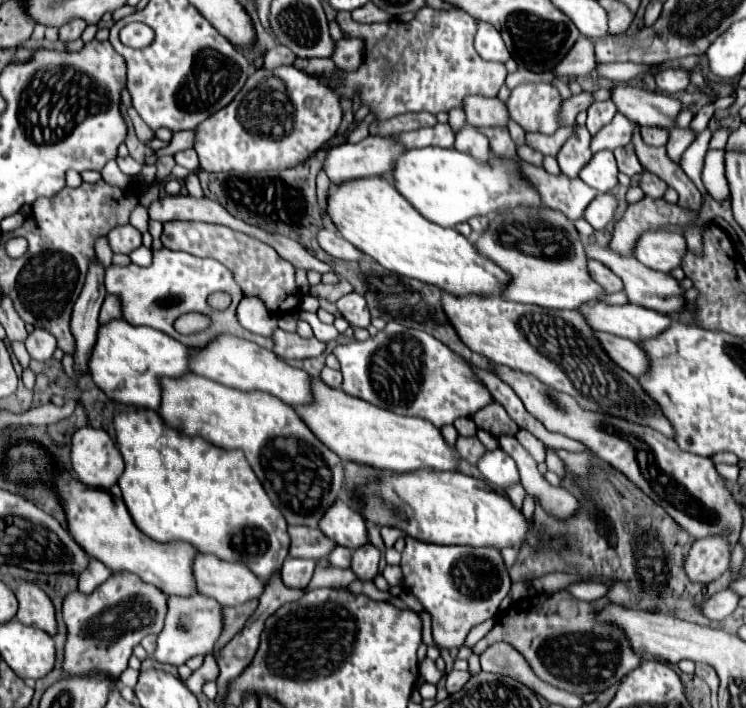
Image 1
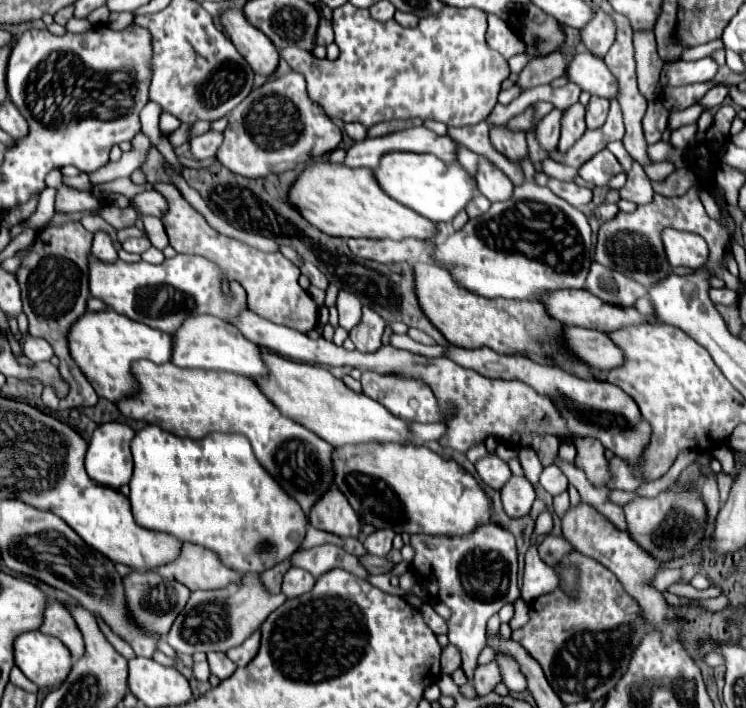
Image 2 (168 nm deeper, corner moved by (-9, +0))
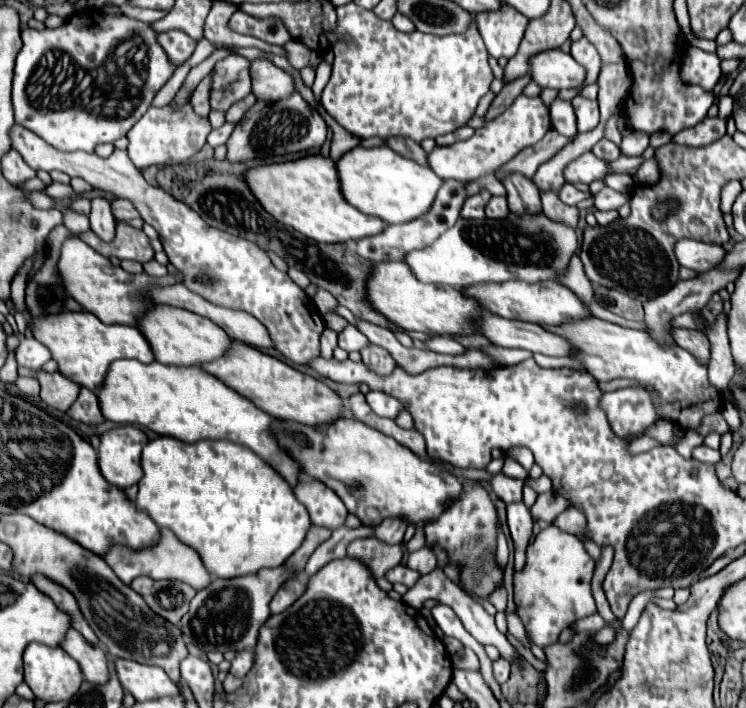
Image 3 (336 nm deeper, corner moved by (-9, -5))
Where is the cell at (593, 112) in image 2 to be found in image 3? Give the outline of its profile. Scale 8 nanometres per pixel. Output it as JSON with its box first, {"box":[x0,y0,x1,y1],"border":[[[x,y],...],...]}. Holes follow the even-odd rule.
{"box":[572,94,600,132],"border":[[[578,94],[578,96],[572,98],[572,106],[574,106],[574,112],[576,112],[578,132],[588,132],[588,130],[596,128],[596,124],[600,122],[600,112],[598,112],[596,100],[588,100],[588,98]]]}

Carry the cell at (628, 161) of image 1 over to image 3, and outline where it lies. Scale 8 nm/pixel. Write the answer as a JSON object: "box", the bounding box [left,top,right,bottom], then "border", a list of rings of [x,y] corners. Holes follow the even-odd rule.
{"box":[592,138,620,162],"border":[[[602,138],[602,140],[592,148],[592,154],[596,154],[598,158],[610,162],[610,160],[616,160],[616,158],[620,156],[620,148],[618,148],[614,142]]]}

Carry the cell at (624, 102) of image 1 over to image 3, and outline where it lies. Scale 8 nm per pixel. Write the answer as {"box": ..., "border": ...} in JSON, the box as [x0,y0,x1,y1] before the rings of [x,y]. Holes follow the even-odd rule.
{"box":[528,50,584,88],"border":[[[546,50],[528,60],[528,74],[532,82],[542,88],[572,88],[584,82],[584,68],[562,50]]]}

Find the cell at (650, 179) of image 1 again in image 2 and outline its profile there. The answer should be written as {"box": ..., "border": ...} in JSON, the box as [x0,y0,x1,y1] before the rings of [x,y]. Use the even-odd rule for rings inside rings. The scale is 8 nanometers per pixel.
{"box":[620,163,654,205],"border":[[[634,163],[632,171],[628,173],[628,181],[620,189],[620,197],[628,199],[628,201],[634,201],[638,205],[652,203],[652,199],[654,199],[652,181],[650,181],[650,177],[646,175],[646,171],[638,163]]]}

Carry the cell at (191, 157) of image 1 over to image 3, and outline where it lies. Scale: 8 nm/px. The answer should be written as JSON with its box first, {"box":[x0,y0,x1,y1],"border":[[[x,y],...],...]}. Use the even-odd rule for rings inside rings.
{"box":[208,122,234,148],"border":[[[224,122],[220,128],[216,128],[216,130],[212,130],[212,132],[208,134],[208,144],[210,144],[212,148],[216,148],[216,146],[220,146],[220,144],[226,144],[228,136],[232,134],[232,128],[234,128],[232,122]]]}

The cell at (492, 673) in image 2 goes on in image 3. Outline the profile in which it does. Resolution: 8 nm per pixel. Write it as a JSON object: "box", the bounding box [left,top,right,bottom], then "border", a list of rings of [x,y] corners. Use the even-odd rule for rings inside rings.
{"box":[494,658,510,684],"border":[[[498,658],[494,660],[494,678],[498,680],[498,684],[504,684],[510,676],[510,662],[506,658]]]}

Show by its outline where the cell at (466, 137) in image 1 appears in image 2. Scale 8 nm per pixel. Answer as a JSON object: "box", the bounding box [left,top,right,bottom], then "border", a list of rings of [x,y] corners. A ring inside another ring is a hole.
{"box":[476,157,514,203],"border":[[[480,157],[480,161],[478,161],[476,181],[478,181],[480,193],[486,195],[492,203],[508,199],[512,195],[512,189],[514,189],[512,181],[486,157]]]}

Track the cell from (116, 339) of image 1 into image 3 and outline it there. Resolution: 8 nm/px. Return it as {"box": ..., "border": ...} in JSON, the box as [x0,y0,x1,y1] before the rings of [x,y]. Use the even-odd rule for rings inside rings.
{"box":[32,310,154,392],"border":[[[86,310],[60,312],[54,316],[52,314],[36,316],[36,318],[32,316],[32,336],[50,350],[52,360],[56,360],[58,370],[64,376],[68,376],[70,380],[92,392],[98,392],[98,388],[104,382],[108,366],[118,358],[136,358],[144,364],[154,362],[152,348],[136,326],[104,324]]]}

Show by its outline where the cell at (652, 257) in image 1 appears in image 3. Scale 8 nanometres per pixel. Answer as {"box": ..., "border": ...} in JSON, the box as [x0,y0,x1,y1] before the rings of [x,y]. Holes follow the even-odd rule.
{"box":[676,240,726,274],"border":[[[696,240],[676,242],[676,258],[680,266],[686,266],[698,274],[716,268],[726,256],[726,250],[716,244],[704,244]]]}

